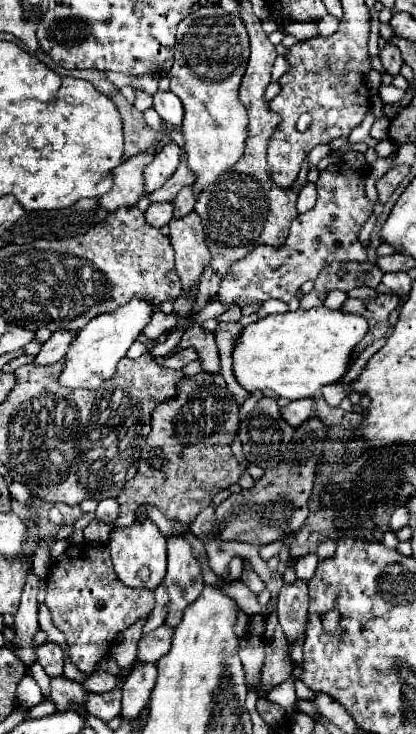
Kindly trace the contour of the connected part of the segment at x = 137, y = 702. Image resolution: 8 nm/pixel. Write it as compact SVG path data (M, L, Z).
M137 664L123 684L123 718L137 718L137 714L147 706L151 690L157 680L155 664Z

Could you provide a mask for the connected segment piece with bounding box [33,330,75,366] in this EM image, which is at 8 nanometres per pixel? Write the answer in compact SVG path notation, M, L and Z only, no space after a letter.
M57 330L57 332L53 332L53 336L41 346L41 350L35 356L33 364L41 364L41 366L57 364L65 356L67 346L73 340L73 336L75 336L75 332L69 332L69 330Z

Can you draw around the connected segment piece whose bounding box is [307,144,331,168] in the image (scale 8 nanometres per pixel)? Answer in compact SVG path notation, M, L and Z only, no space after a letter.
M321 144L321 146L317 146L317 148L313 148L311 152L309 152L309 156L307 156L307 162L309 162L309 168L311 166L317 166L327 154L331 152L331 148L327 146L327 144Z

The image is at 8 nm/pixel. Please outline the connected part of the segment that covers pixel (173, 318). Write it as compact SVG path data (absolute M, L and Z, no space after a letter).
M157 310L157 312L151 316L149 324L145 326L143 334L145 334L147 338L151 338L151 340L157 340L163 332L171 332L171 330L175 328L175 322L177 322L177 314L175 314L175 312L173 312L173 314L163 314L161 310Z

